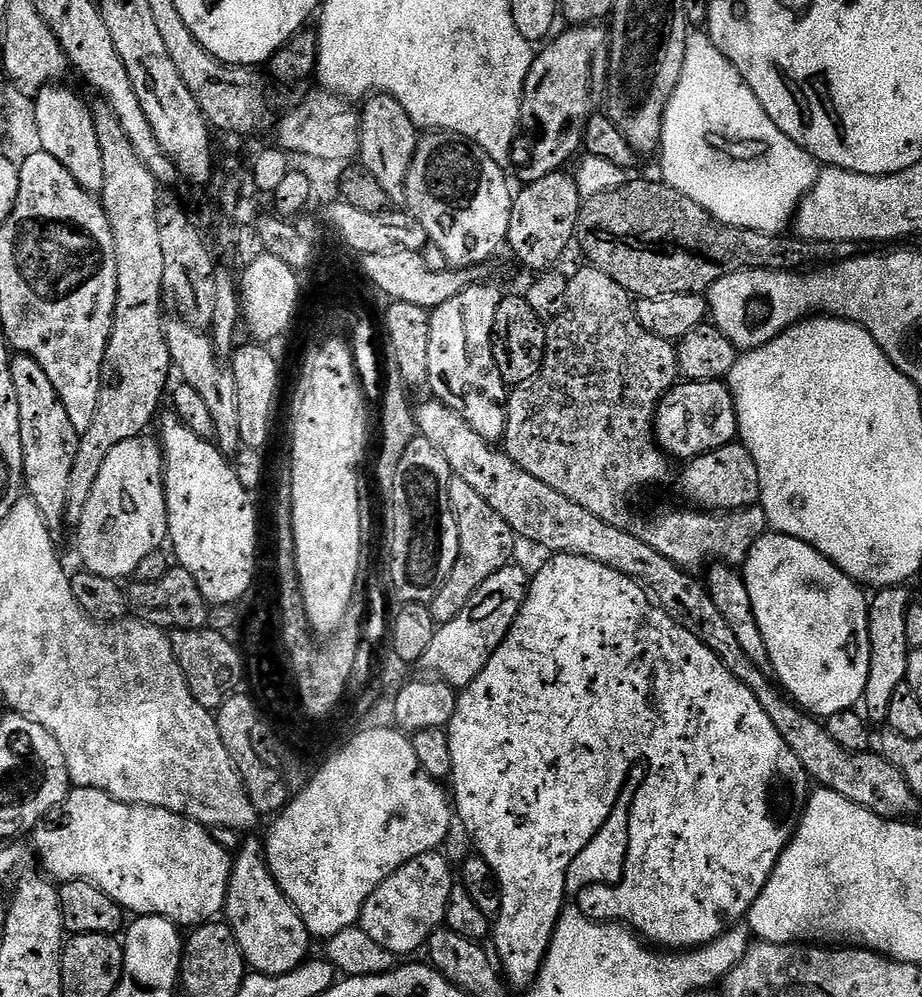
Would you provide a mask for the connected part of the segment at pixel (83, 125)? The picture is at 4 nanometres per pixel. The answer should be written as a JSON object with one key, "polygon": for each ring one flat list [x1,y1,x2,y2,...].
{"polygon":[[60,87,44,88,34,97,37,106,39,135,42,137,44,152,58,158,58,162,62,162,62,166,66,166,66,170,70,170,70,174,74,174,74,182,78,182,78,186,82,186,88,192,98,194,104,185,104,171,102,170,102,150,98,146,98,134,93,113,90,108,88,112,87,106,74,93,58,88]]}

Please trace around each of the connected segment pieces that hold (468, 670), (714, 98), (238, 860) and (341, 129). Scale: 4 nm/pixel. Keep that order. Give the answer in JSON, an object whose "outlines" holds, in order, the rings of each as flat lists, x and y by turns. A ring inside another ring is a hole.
{"outlines":[[[509,566,498,570,494,578,486,578,482,586,466,602,462,614,454,618,454,622,439,625,434,634,434,642,430,642,430,650,426,664,433,668,437,677,443,678,457,690,468,687,474,678,490,662,490,658,498,650,498,646,508,637,512,623,524,604,526,589,530,583,529,573,524,573,517,566]],[[689,31,686,38,686,58,682,62,682,74,674,86,672,96,664,110,664,124,660,134,660,168,664,171,663,183,686,194,698,206,702,206,723,224,735,228,745,228,755,232,770,232,780,234,784,228,793,223,801,200,811,192,820,177,821,165,798,142,786,138,778,126,762,110,762,102,754,98,754,90,746,86,742,74,714,46,707,31],[708,136,716,136,716,140,726,146,710,146]],[[259,839,246,841,240,853,235,853,223,915,236,936,249,969,266,976,281,976,292,972,309,959,308,927,272,877,264,845]],[[316,90,313,96,306,97,297,108,290,109,281,118,276,128,279,147,289,154,297,152,312,160,355,161,360,150,360,117,357,109,352,108,355,107,341,97]]]}

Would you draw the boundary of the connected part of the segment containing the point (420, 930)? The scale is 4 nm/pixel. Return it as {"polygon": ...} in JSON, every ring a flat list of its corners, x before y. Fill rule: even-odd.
{"polygon":[[440,850,427,852,406,862,406,866,390,874,390,878,386,878,386,882,382,882,370,898,366,898,358,927,370,934,378,946,386,946,386,950,396,953,397,957,408,958,411,952,419,948,421,951,432,933,445,923,444,915,454,883,454,868,448,865,442,853]]}

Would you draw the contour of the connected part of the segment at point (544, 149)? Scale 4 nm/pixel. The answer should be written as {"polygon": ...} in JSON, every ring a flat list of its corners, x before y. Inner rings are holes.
{"polygon":[[572,26,569,32,549,39,541,47,545,48,535,53,524,87,520,122,540,141,532,152,528,168,520,172,524,184,532,184,538,178,546,178,551,172,561,171,564,163,576,151,581,151,586,122,597,111,592,101,592,87,595,84,604,86,608,82,610,32,607,27,596,27]]}

